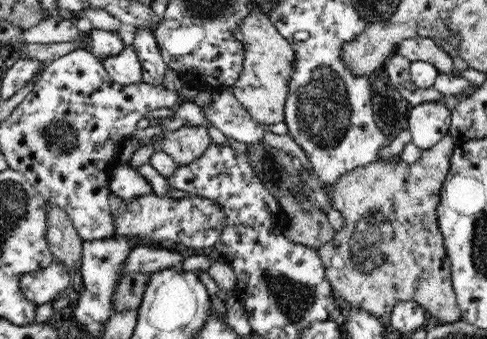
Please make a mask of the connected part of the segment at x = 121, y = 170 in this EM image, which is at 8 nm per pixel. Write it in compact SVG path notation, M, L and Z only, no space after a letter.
M117 164L110 173L109 189L122 200L152 193L151 184L129 164Z

